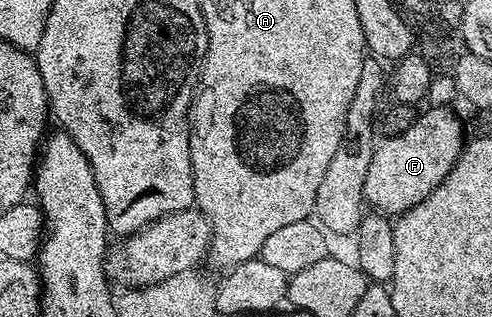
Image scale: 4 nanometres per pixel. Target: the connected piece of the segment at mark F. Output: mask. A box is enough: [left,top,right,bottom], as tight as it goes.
[364,106,464,215]

